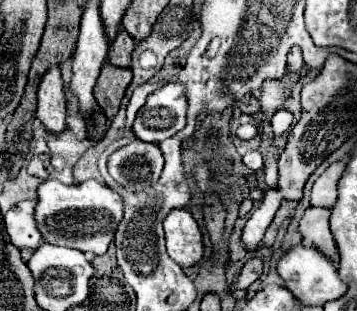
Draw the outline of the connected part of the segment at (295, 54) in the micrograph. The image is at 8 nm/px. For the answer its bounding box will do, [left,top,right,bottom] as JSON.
[287,48,303,74]

